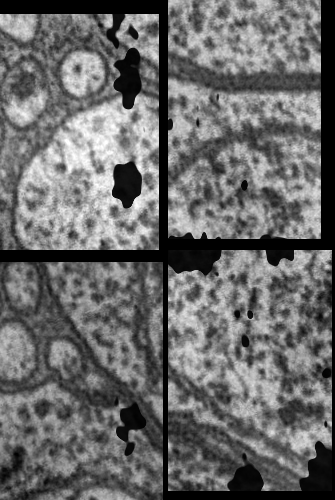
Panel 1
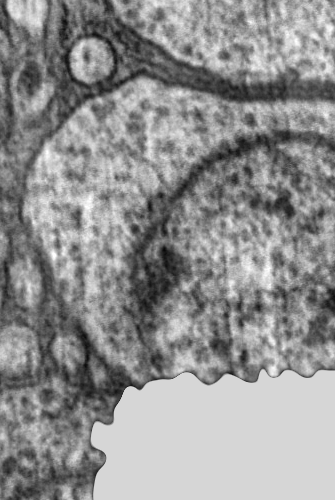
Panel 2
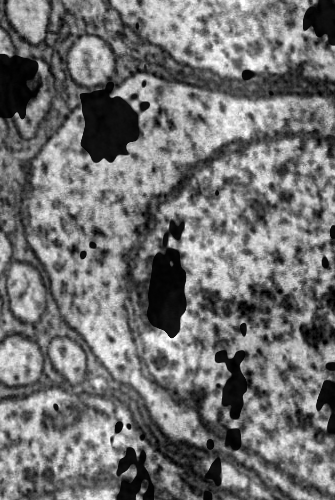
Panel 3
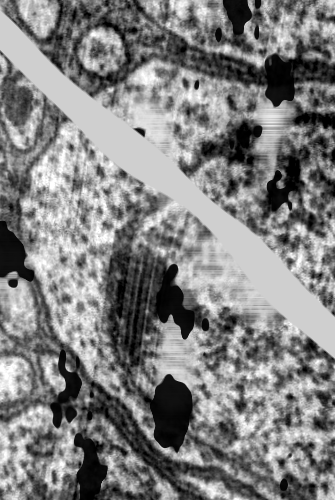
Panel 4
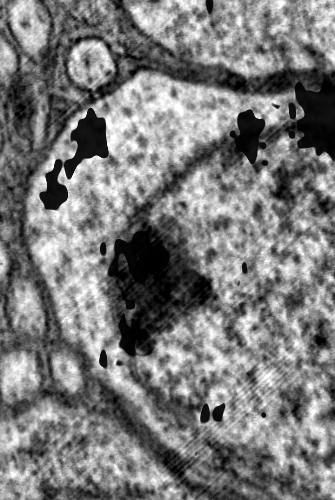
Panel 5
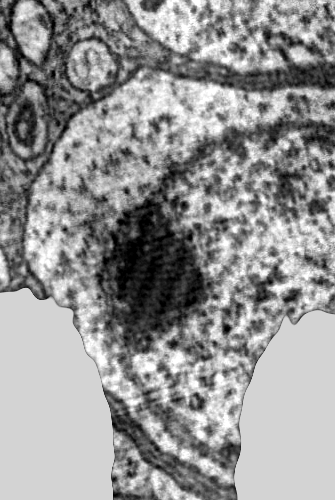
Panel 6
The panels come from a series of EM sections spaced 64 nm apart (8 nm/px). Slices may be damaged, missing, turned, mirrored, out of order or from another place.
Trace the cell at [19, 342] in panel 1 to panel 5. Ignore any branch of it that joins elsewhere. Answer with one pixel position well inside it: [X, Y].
[19, 373]

